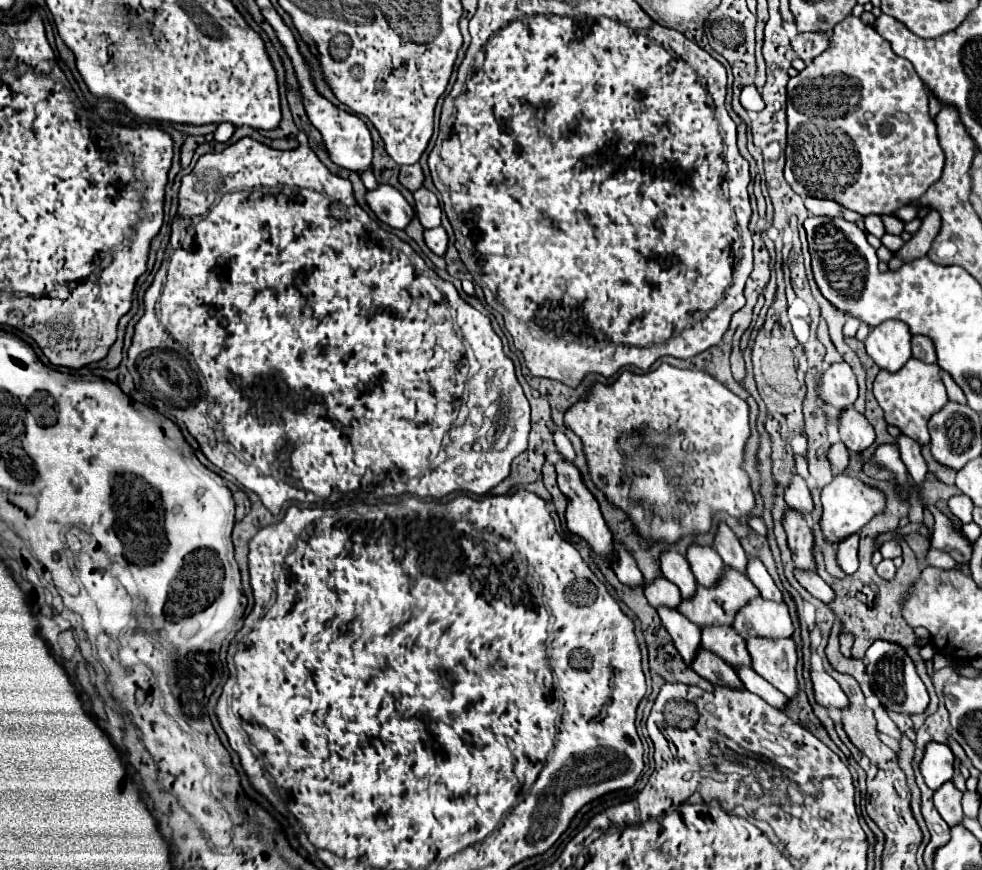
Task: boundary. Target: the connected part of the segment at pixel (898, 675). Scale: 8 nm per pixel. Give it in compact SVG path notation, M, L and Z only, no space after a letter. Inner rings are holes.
M876 641L872 643L872 647L866 651L866 673L870 677L870 685L872 691L876 693L876 697L880 699L880 703L896 713L906 713L906 715L916 715L916 713L924 713L928 707L928 691L922 683L922 679L918 677L912 659L906 655L906 651L902 647L896 647L896 643L882 643Z

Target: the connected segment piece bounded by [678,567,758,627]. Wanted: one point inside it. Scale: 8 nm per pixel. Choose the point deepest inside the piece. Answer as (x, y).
(718, 604)

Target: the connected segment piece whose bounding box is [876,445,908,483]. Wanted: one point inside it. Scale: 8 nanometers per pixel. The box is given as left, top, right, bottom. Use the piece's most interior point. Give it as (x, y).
(887, 455)

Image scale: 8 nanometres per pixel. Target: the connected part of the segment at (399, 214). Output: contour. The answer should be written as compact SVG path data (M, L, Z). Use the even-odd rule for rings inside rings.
M378 185L374 191L368 191L366 203L382 223L394 229L404 229L414 217L408 201L392 185Z

